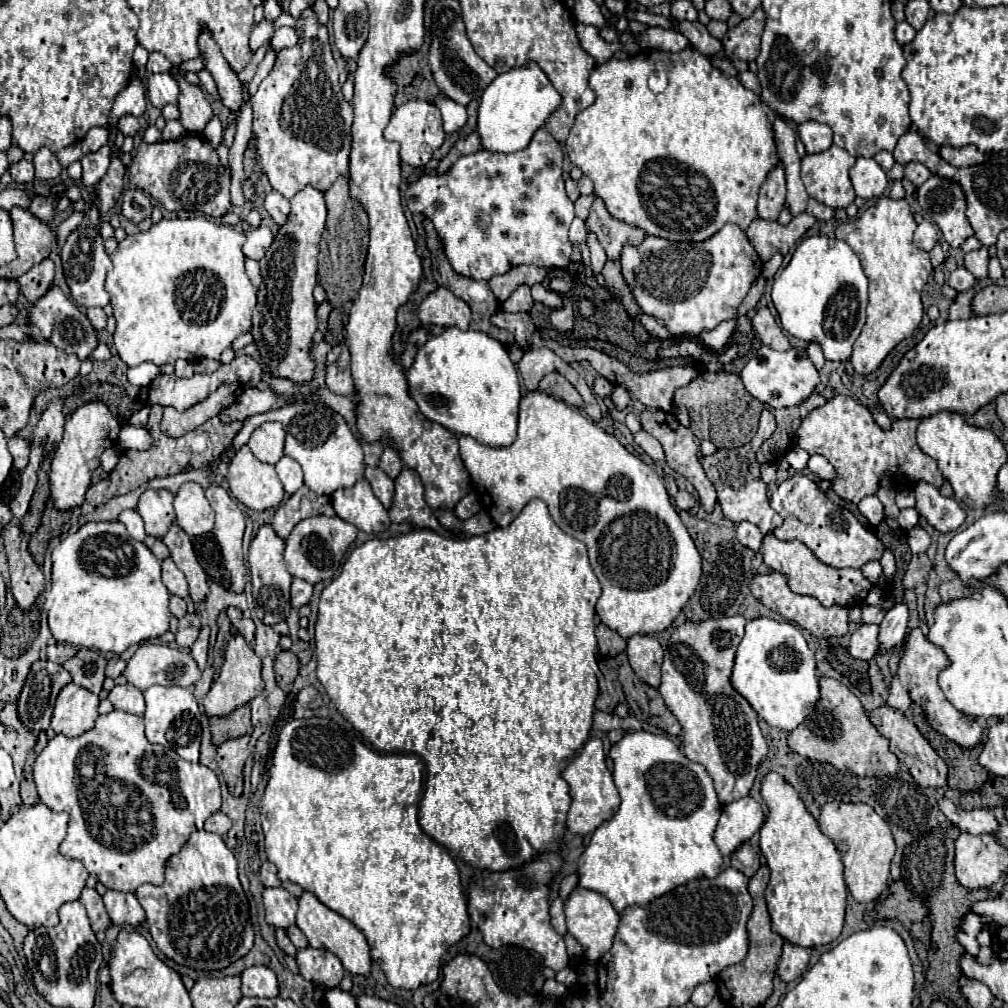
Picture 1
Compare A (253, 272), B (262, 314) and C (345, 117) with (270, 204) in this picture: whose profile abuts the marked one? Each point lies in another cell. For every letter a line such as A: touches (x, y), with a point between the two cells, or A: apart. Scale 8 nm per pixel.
A: apart
B: touches (288, 214)
C: touches (282, 194)

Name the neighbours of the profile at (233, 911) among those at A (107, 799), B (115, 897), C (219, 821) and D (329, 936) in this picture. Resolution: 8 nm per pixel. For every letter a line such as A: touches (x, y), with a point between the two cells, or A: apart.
A: touches (165, 861)
B: touches (142, 907)
C: touches (214, 832)
D: apart

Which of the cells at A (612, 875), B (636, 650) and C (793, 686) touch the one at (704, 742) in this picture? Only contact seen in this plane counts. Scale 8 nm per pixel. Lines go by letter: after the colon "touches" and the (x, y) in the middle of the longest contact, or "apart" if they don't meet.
A: touches (705, 770)
B: touches (660, 668)
C: touches (731, 675)

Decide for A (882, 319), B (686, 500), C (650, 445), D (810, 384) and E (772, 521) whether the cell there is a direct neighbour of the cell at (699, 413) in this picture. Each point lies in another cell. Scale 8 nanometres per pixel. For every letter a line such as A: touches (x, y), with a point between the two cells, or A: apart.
A: apart
B: apart
C: apart
D: touches (751, 394)
E: touches (751, 439)

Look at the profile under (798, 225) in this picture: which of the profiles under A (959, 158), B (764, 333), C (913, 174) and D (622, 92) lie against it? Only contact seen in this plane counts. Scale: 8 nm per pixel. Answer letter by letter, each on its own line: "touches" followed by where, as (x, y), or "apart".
A: apart
B: apart
C: apart
D: touches (749, 224)

